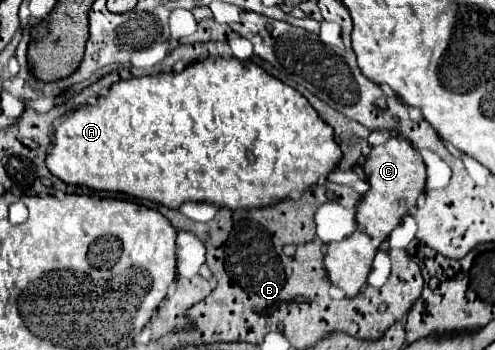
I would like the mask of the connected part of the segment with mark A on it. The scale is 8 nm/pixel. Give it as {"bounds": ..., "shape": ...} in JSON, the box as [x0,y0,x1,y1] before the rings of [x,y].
{"bounds":[46,57,342,209],"shape":[[[208,57],[204,61],[188,65],[180,73],[160,73],[152,77],[138,77],[138,79],[126,79],[116,81],[106,97],[98,97],[96,105],[82,105],[80,109],[68,113],[68,117],[56,127],[52,149],[46,155],[46,167],[52,175],[62,179],[70,185],[84,185],[90,189],[102,189],[102,191],[120,191],[128,193],[132,197],[148,199],[160,205],[166,205],[170,209],[178,209],[184,201],[208,201],[216,203],[220,207],[230,209],[250,209],[250,207],[264,207],[272,201],[280,201],[288,197],[292,191],[304,191],[310,185],[318,183],[322,177],[334,171],[336,163],[340,161],[342,151],[334,141],[334,129],[316,115],[316,111],[310,107],[310,103],[292,87],[284,85],[276,77],[268,75],[262,67],[248,63],[246,71],[242,63],[234,57],[222,59],[222,57]]]}

